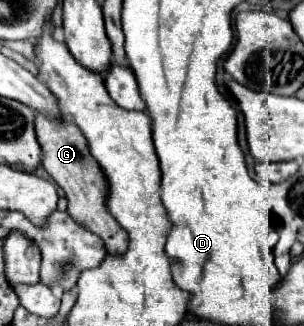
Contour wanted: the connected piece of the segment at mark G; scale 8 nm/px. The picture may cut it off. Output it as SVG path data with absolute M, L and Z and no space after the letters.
M36 113L36 135L44 151L42 165L48 171L48 175L64 189L68 199L68 213L72 215L72 219L76 219L80 227L98 235L106 245L106 253L124 253L128 241L126 231L116 223L116 219L106 207L108 179L104 171L100 171L100 165L92 159L82 131L72 121L50 121L44 115Z

